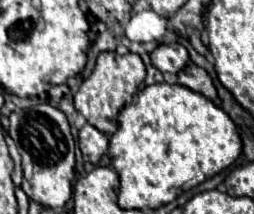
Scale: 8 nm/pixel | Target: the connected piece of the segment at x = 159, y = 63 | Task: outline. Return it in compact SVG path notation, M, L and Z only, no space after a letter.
M160 44L154 52L152 52L152 64L160 70L160 72L170 72L170 74L178 74L182 68L186 68L190 62L188 50L182 44Z

